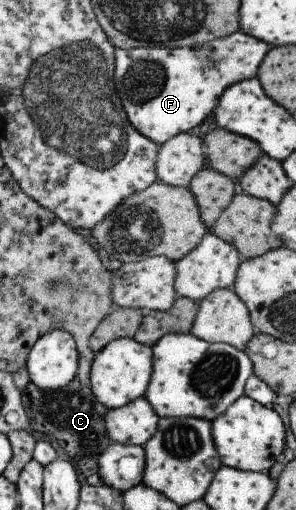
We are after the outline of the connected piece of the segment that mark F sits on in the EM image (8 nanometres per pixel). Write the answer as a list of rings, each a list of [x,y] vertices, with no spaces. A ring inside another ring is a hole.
[[[239,30],[196,48],[115,48],[113,85],[130,124],[142,136],[161,145],[178,133],[198,126],[213,112],[225,88],[254,77],[269,48],[265,42]],[[208,57],[212,58],[212,67],[208,66]]]

